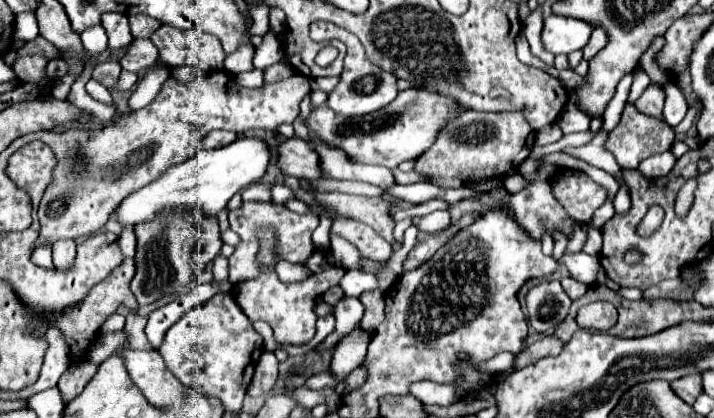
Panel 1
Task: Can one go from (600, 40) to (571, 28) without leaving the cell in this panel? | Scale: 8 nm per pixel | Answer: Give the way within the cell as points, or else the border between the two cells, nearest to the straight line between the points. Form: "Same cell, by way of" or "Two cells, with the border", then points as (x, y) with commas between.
Two cells, with the border (582, 50), (584, 50), (585, 45), (588, 45), (589, 39), (592, 37), (593, 31), (595, 30), (596, 26)

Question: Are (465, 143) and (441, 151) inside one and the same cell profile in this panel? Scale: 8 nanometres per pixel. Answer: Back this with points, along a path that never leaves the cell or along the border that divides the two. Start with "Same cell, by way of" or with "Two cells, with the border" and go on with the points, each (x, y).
Same cell, by way of (455, 156)

